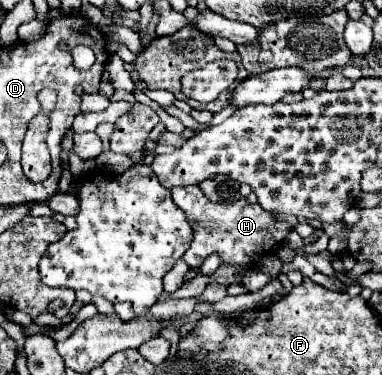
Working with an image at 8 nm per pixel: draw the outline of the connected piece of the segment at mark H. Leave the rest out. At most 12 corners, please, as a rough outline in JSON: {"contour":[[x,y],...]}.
{"contour":[[199,185],[173,187],[193,229],[183,255],[255,267],[291,225],[259,203],[213,203]]}

